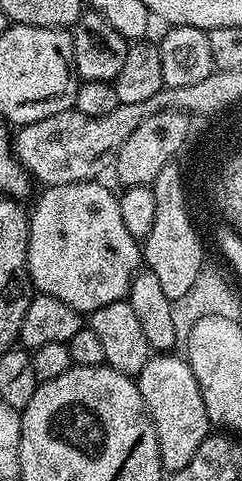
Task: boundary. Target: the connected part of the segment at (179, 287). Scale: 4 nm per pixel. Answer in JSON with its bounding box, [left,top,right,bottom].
[142,163,205,302]

